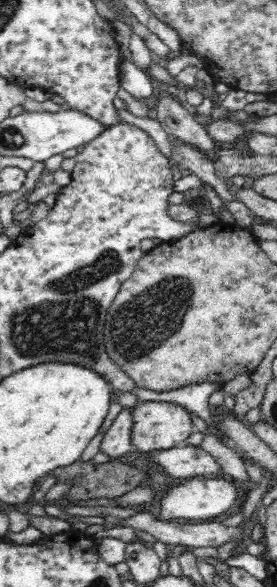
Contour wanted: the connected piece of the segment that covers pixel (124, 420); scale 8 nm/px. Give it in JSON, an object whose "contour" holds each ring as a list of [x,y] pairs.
{"contour":[[[123,407],[104,434],[100,451],[110,455],[112,459],[118,459],[134,449],[132,445],[133,410],[134,407]]]}

